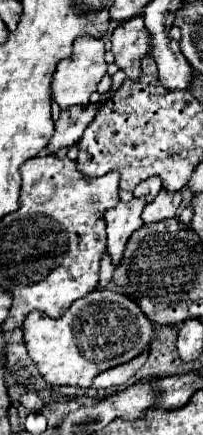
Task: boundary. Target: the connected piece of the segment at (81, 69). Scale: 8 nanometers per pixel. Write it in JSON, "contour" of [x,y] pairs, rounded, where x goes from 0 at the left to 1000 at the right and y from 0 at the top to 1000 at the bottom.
{"contour":[[[429,80],[369,90],[360,126],[340,136],[310,136],[281,145],[281,159],[271,159],[261,186],[251,186],[251,223],[300,251],[340,251],[360,241],[429,246],[438,218],[478,205],[478,191],[527,168],[527,145],[517,145],[507,126],[517,126],[517,108],[507,108],[498,90],[458,90]]]}

